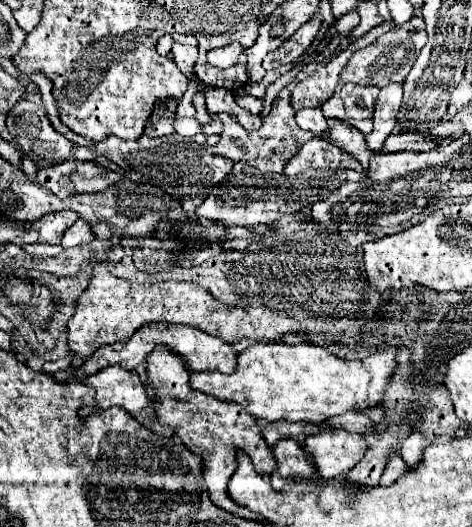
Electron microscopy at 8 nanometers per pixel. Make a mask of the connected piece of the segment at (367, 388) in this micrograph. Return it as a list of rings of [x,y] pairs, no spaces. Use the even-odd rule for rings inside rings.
[[[255,343],[249,349],[239,353],[237,359],[237,369],[231,375],[223,373],[193,373],[191,375],[191,387],[197,391],[203,391],[205,395],[211,395],[221,401],[233,401],[233,403],[243,403],[247,401],[247,411],[265,421],[303,421],[303,423],[313,423],[313,421],[325,421],[341,413],[365,413],[373,407],[379,405],[385,389],[391,385],[391,379],[397,371],[397,361],[395,361],[395,347],[387,347],[375,355],[369,355],[365,359],[343,359],[333,353],[329,353],[321,345],[313,343],[297,343],[297,345],[287,345],[287,343]]]

